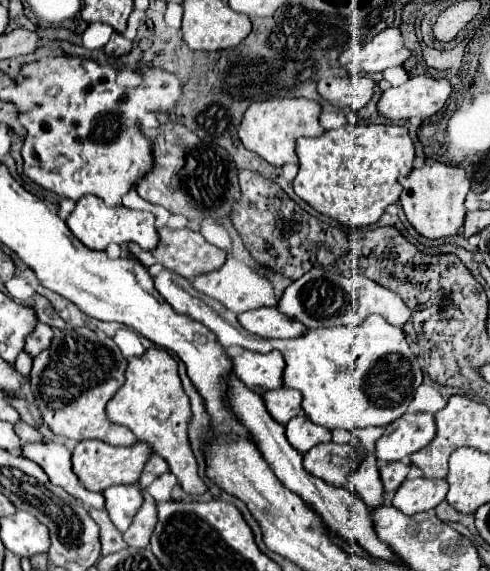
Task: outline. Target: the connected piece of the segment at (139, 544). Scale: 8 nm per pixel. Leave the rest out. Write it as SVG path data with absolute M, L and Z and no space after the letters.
M145 492L145 502L139 508L139 512L133 518L133 524L129 526L129 530L123 534L123 540L127 542L127 546L131 548L149 548L151 542L151 534L153 528L157 524L157 508L155 508L155 500Z

